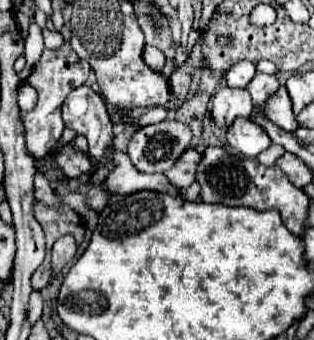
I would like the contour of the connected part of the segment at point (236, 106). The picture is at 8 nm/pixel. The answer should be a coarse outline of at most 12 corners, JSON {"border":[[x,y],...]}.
{"border":[[221,86],[211,102],[219,128],[237,116],[251,116],[251,96],[245,88]]}

